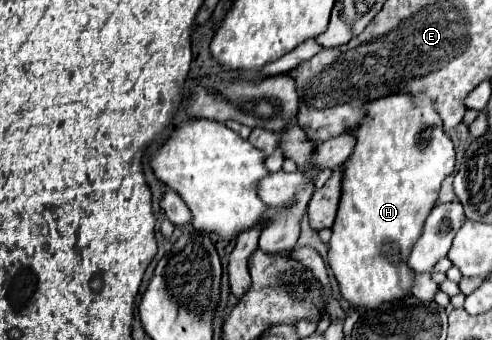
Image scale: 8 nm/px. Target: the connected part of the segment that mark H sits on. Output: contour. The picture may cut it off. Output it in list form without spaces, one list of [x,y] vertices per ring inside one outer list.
[[[391,94],[389,98],[381,98],[381,102],[373,102],[373,106],[369,106],[369,122],[357,126],[353,134],[357,146],[343,164],[343,194],[333,224],[333,236],[329,240],[329,266],[339,282],[341,296],[351,308],[365,312],[411,292],[417,274],[409,270],[407,258],[423,232],[427,214],[437,202],[443,180],[455,168],[455,150],[449,136],[441,130],[441,118],[437,118],[437,112],[429,102],[409,98],[407,94]]]

